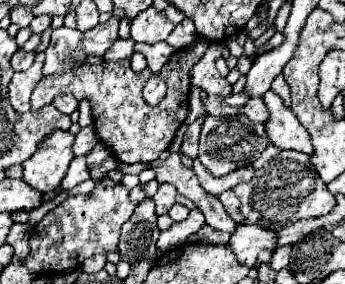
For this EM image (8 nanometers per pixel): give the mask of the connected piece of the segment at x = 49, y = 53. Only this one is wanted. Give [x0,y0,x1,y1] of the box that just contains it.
[42,17,118,75]

